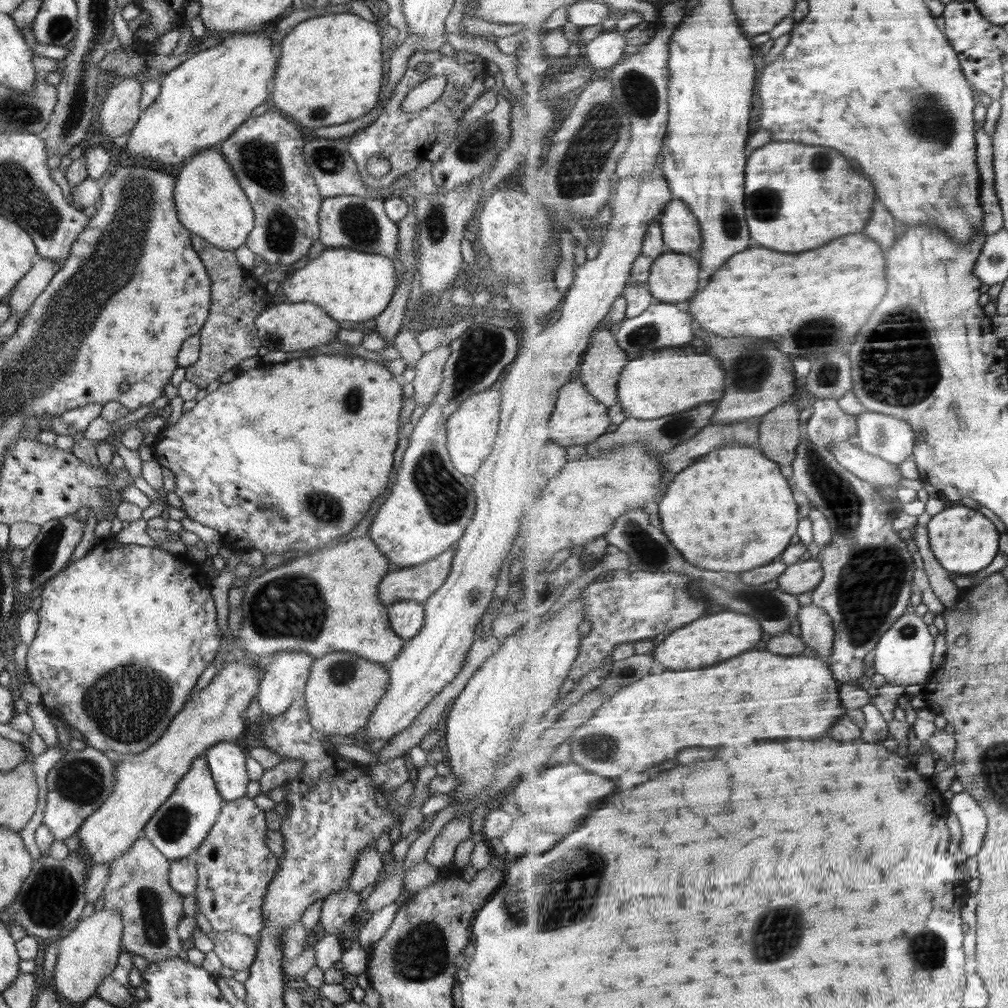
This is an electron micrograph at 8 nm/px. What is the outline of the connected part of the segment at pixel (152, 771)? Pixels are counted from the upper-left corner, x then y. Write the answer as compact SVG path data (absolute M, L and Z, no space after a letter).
M252 661L226 663L222 670L218 670L208 687L191 693L184 708L172 719L169 727L155 743L138 754L126 753L124 761L116 763L115 787L112 794L104 801L104 804L100 805L100 808L88 816L75 836L80 840L85 858L90 860L92 866L111 863L126 854L128 849L132 848L135 839L142 835L151 816L154 816L160 805L164 804L166 799L175 792L177 782L191 768L192 761L204 755L209 747L220 740L234 742L244 732L248 725L247 720L242 718L242 712L247 710L252 698L256 696L262 676L264 676L263 672L256 669Z

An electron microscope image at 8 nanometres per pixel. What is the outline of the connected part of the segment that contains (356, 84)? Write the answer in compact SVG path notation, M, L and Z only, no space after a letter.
M342 12L306 19L278 43L279 58L273 80L272 102L280 114L298 127L318 129L346 124L374 110L382 88L382 36L376 23L359 15Z

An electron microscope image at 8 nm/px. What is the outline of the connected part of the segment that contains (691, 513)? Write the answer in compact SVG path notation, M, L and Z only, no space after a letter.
M726 445L716 450L716 452L708 454L708 456L704 456L702 462L694 464L694 468L690 466L678 478L674 478L660 504L662 520L664 520L663 528L666 528L668 536L672 536L672 542L680 548L680 552L684 552L684 556L688 556L688 562L692 562L696 566L702 566L702 568L708 568L708 570L718 570L718 572L722 572L722 570L744 572L744 570L754 570L754 568L770 564L772 560L776 560L778 556L782 556L790 548L790 544L792 544L794 536L798 534L799 524L802 521L800 520L800 506L798 506L796 498L794 498L794 490L792 490L788 478L782 474L781 464L779 461L770 460L770 458L759 446Z

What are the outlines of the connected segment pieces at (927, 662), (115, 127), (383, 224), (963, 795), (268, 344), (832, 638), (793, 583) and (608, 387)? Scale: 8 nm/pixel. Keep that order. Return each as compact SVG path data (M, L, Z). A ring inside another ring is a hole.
M916 614L903 616L898 623L890 626L879 646L875 648L876 670L885 676L887 683L904 686L928 684L936 671L934 663L936 645L937 638L930 632L929 617L917 616Z
M125 78L112 85L100 110L102 133L114 139L134 129L141 115L142 84L140 80Z
M358 196L324 197L319 211L319 239L326 248L344 247L358 252L387 256L395 266L395 279L401 262L397 258L399 226L388 218L382 199L364 199Z
M966 791L956 794L950 802L952 812L959 817L963 828L962 850L970 856L978 856L989 829L987 812L978 802L972 793Z
M279 303L271 304L255 320L258 340L268 350L294 352L308 350L320 344L331 344L337 340L339 322L332 320L320 306L314 303Z
M812 603L812 606L803 608L799 620L807 646L817 651L821 658L830 661L837 635L832 616L824 608Z
M807 557L789 566L786 573L777 582L784 591L800 596L815 591L823 583L825 576L823 562Z
M603 329L594 336L591 348L587 350L581 364L582 379L593 395L596 395L605 405L616 406L619 401L619 384L624 369L630 364L631 356L618 343L618 337L611 329Z

